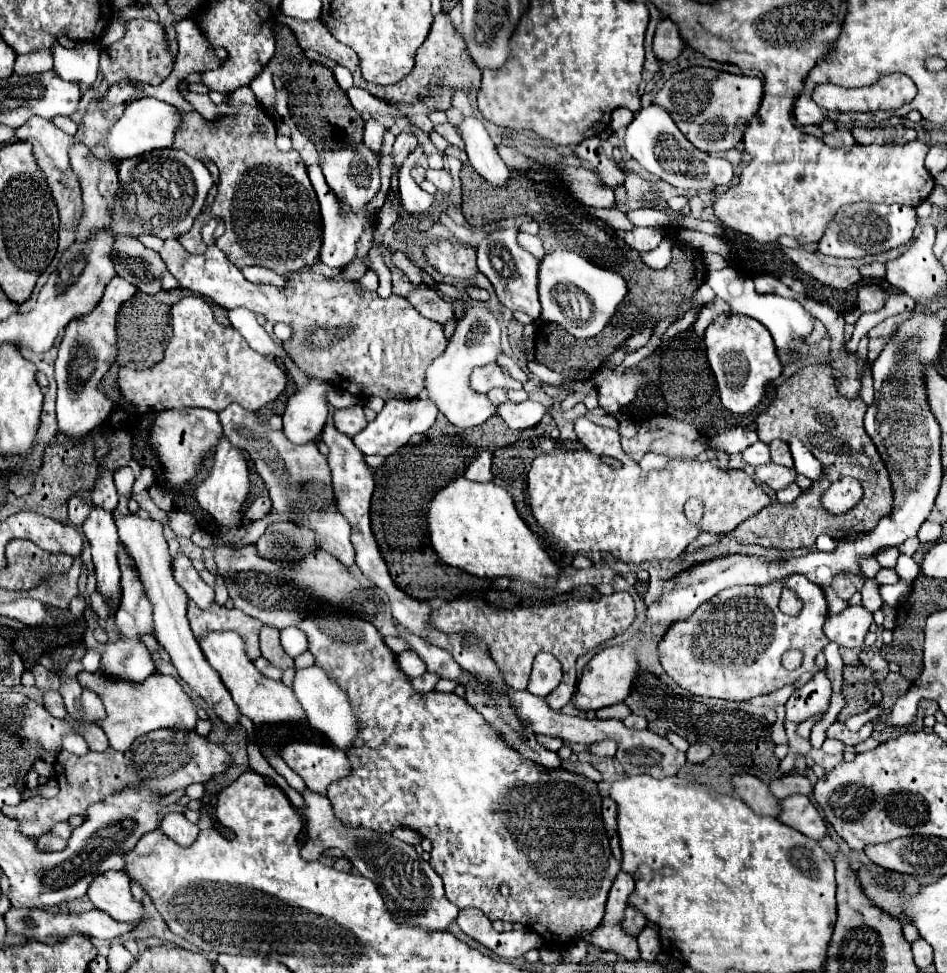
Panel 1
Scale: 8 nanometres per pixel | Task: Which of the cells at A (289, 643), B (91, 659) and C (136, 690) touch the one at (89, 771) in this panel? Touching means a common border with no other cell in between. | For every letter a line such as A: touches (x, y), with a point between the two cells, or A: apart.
A: apart
B: apart
C: touches (149, 732)

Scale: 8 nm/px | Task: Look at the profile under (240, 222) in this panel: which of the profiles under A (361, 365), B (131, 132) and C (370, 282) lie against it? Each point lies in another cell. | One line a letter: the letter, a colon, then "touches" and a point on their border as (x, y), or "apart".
A: touches (226, 257)
B: touches (177, 130)
C: apart

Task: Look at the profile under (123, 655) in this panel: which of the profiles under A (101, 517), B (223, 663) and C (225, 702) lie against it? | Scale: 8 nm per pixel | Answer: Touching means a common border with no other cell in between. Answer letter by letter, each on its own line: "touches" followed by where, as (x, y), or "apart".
A: touches (120, 574)
B: apart
C: touches (141, 583)

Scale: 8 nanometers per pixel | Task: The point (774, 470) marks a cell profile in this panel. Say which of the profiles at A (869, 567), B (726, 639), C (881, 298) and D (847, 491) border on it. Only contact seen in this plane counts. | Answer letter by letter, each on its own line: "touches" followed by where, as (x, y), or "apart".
A: apart
B: apart
C: apart
D: apart

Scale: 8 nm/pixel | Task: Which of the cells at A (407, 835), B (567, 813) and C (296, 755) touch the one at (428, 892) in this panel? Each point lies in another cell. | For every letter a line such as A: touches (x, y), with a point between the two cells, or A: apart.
A: touches (401, 840)
B: touches (350, 825)
C: touches (315, 792)

